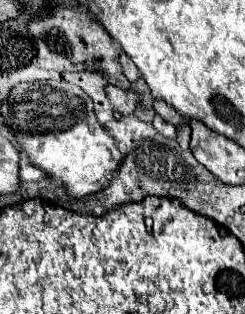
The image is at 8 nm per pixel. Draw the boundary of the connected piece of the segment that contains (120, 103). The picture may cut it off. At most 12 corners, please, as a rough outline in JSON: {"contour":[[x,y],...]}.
{"contour":[[107,85],[113,109],[131,115],[141,95],[135,89],[123,91]]}

